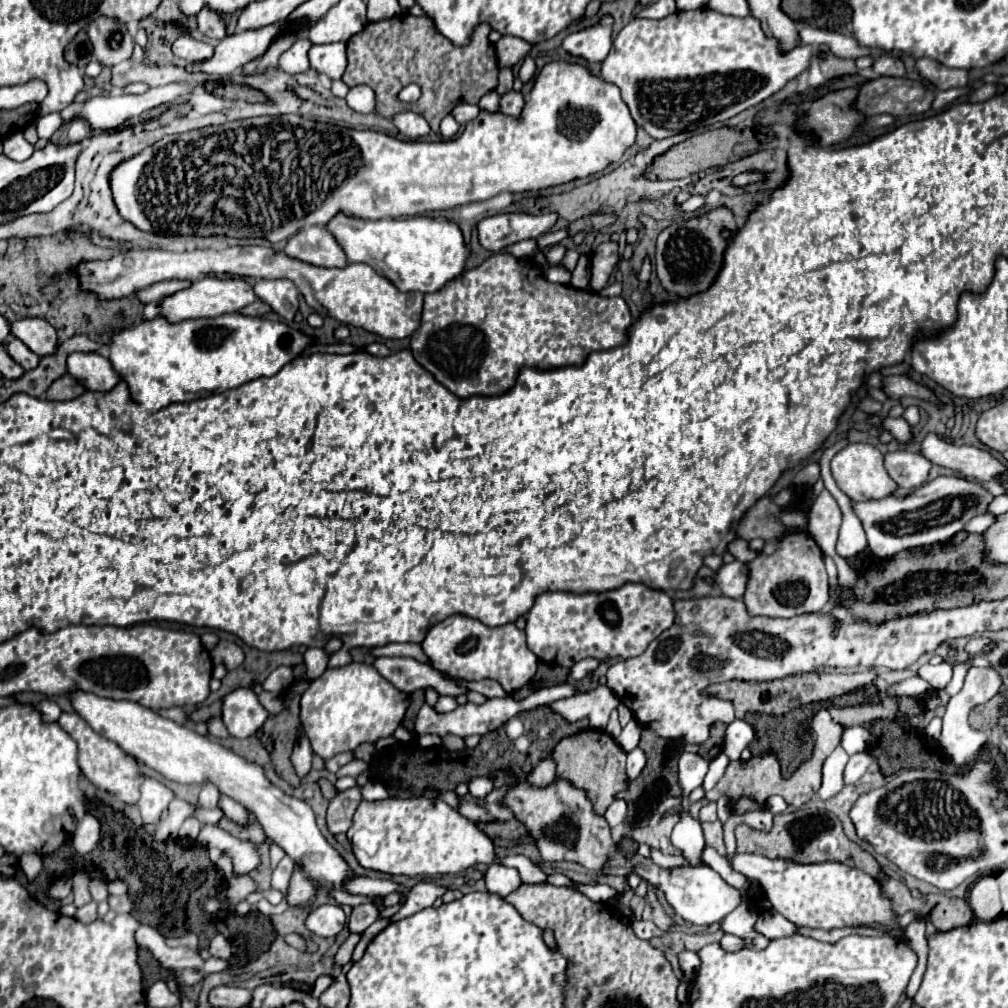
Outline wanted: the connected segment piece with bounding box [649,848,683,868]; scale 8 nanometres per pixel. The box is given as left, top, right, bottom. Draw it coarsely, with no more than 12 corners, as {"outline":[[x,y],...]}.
{"outline":[[651,848],[649,858],[657,866],[673,868],[683,864],[681,856],[665,856]]}

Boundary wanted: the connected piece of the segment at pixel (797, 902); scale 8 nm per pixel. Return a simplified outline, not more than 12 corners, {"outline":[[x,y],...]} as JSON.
{"outline":[[735,854],[797,926],[897,920],[879,882],[841,862]]}

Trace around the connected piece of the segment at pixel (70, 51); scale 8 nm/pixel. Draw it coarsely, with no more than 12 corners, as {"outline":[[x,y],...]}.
{"outline":[[85,30],[69,42],[65,60],[81,70],[91,60],[91,44]]}

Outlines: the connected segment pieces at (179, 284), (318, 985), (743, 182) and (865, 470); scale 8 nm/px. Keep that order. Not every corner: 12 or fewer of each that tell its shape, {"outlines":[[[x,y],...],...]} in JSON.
{"outlines":[[[191,280],[159,282],[139,292],[143,302],[155,302],[193,284]],[[319,976],[313,984],[311,994],[317,998],[327,990],[337,978]],[[757,170],[737,174],[733,186],[745,188],[749,184],[763,182],[765,174]],[[847,444],[831,460],[851,500],[891,496],[895,480],[871,444]]]}

